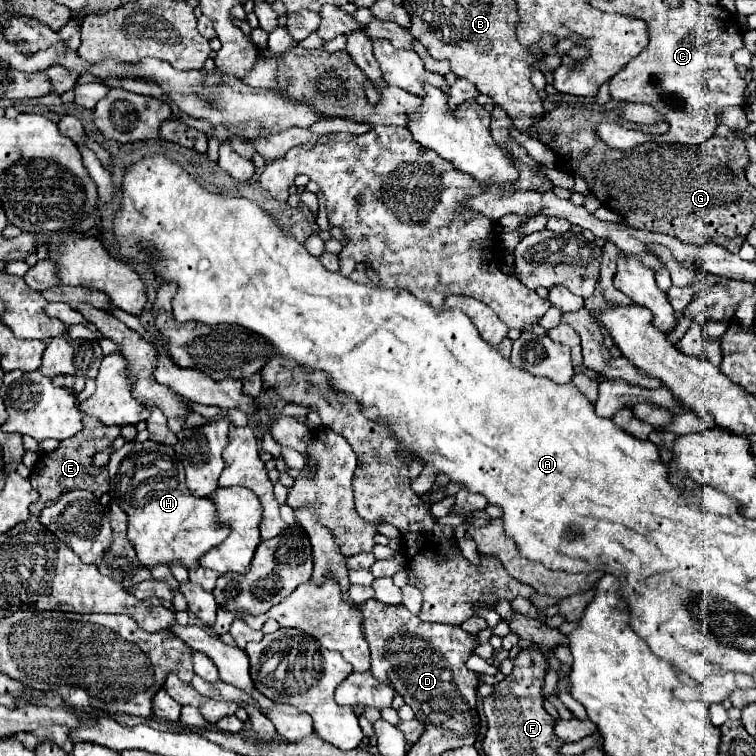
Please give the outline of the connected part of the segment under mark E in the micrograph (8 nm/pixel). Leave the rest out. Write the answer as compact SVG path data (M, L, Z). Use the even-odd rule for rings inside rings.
M83 415L83 429L81 429L81 433L77 433L77 435L73 435L69 439L63 439L59 443L59 447L53 453L49 453L47 457L43 457L37 463L37 467L33 469L31 485L37 489L39 501L35 501L29 507L31 515L39 517L41 511L47 505L59 501L59 497L63 493L73 491L73 489L87 489L87 491L95 493L95 497L105 495L109 491L109 473L107 473L107 467L95 467L93 465L93 457L95 457L95 453L109 449L119 435L121 435L121 427L119 425L103 425L95 417Z

